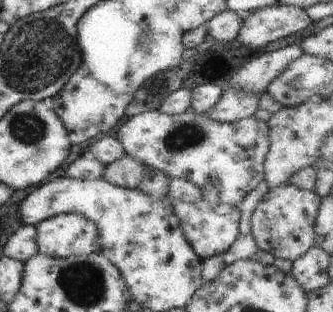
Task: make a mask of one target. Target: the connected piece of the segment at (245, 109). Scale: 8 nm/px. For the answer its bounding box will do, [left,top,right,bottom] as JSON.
[204,87,259,123]

